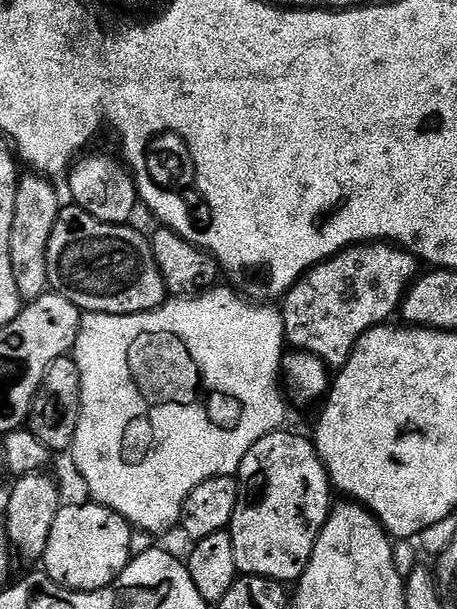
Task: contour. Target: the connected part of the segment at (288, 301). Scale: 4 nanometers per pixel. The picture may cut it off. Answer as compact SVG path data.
M365 242L359 246L345 248L329 260L315 264L309 272L301 276L300 281L283 297L282 315L284 317L284 339L289 349L297 352L309 352L316 356L329 369L345 368L352 357L354 346L372 328L387 325L392 315L401 311L408 289L417 279L418 261L403 248L387 242Z

